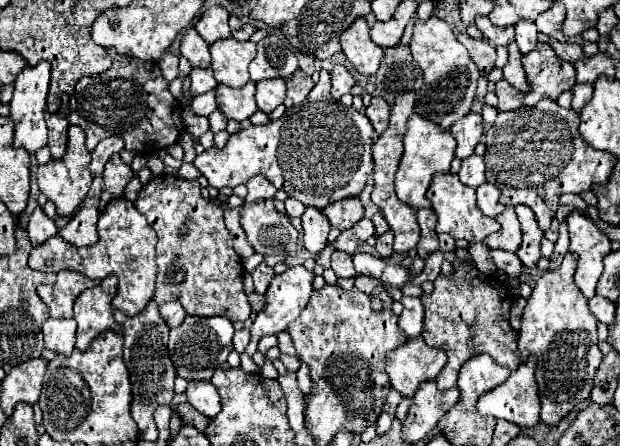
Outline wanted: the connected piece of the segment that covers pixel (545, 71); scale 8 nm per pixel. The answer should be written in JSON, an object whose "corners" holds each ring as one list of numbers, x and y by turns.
{"corners":[[537,42,535,50,531,50,529,54,523,56,523,68,525,72,529,74,529,82,533,86,531,94,529,96,521,96,521,98,511,98,511,84,505,82,505,80,499,80,497,82,497,88,495,88,495,94,499,98,499,104,497,104,497,112,505,112,505,110,515,110,515,108,521,108,521,106,533,106,537,104,539,100,557,100,565,90,571,90,573,84,575,84,575,66,561,60,553,48,549,44,541,44]]}

